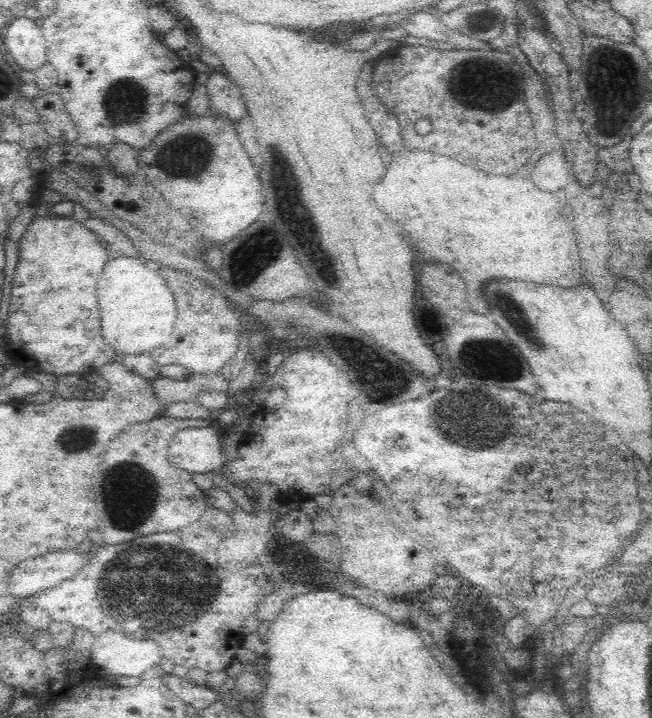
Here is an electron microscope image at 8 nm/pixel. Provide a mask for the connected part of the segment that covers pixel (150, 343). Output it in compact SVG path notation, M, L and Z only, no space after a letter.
M144 257L108 260L98 280L98 300L104 340L118 352L144 354L170 340L176 324L174 293L160 278L159 270L148 266Z

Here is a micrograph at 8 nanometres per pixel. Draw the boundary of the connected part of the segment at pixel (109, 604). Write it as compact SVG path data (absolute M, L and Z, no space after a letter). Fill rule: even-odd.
M208 507L200 519L181 529L172 532L156 532L118 544L98 544L96 548L100 548L100 550L96 550L94 558L89 558L88 562L86 562L86 566L82 566L80 572L78 572L76 576L64 580L64 582L53 586L52 588L40 591L34 596L36 600L32 599L32 604L33 606L38 606L38 608L42 608L42 610L48 612L50 622L68 622L68 624L72 624L74 629L83 628L94 637L100 636L100 634L106 632L106 630L118 629L120 626L124 626L126 632L128 632L128 634L134 634L134 636L146 636L148 630L154 630L154 632L148 634L148 638L152 638L156 644L160 644L162 650L164 650L164 656L168 656L168 658L170 658L170 656L176 658L177 663L189 662L195 664L196 662L206 662L206 666L232 666L234 652L240 648L240 640L242 640L240 628L242 628L242 624L246 622L246 618L250 618L250 616L256 614L258 604L260 604L260 598L262 598L262 588L264 588L267 579L264 578L264 575L256 576L256 574L248 574L247 569L243 569L239 573L230 574L228 571L224 572L224 569L219 565L216 556L218 545L225 538L234 536L235 532L236 525L226 511L224 512L222 509ZM204 626L208 628L208 652L200 654L196 652L196 650L202 646L198 638L202 636ZM182 646L186 646L188 652L181 654L180 650L182 650Z

